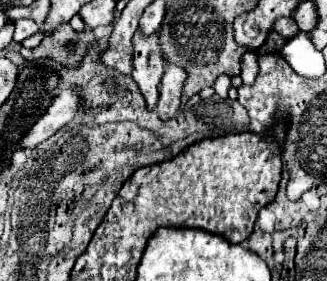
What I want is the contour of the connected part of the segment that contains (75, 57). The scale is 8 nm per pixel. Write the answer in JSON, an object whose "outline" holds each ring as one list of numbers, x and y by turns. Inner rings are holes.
{"outline":[[68,23,58,26,52,33,47,34,38,48,34,50,22,48,22,56,28,62,50,58,66,68,76,68,82,64,88,46,94,46,98,54,102,54,108,48,108,38,96,38,90,28,78,34]]}

